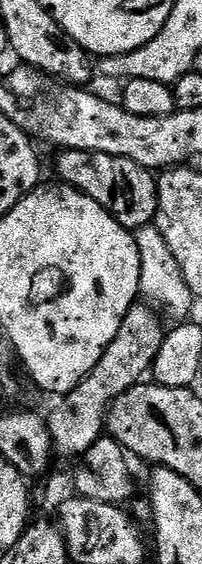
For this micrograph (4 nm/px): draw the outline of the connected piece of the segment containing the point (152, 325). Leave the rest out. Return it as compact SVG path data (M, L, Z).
M145 302L133 305L132 310L123 318L123 326L119 326L119 334L107 346L103 358L83 378L83 382L75 390L64 393L53 413L48 413L47 423L49 436L53 439L53 451L58 457L73 456L79 458L106 431L109 407L119 399L124 392L131 390L136 384L146 379L152 369L153 360L165 341L166 325L161 325L162 317L156 307Z

